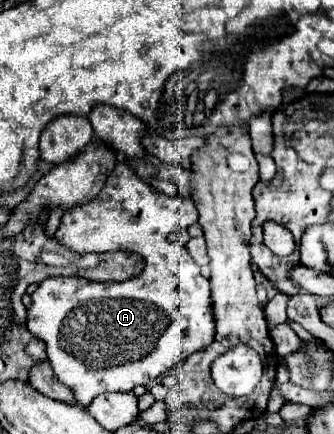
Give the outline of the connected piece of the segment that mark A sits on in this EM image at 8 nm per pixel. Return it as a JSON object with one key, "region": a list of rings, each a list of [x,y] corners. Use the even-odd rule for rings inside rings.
{"region":[[[118,162],[112,170],[112,174],[108,176],[104,188],[100,190],[100,194],[96,196],[96,200],[92,200],[90,204],[84,204],[84,208],[76,208],[76,212],[68,212],[68,216],[62,216],[62,222],[56,230],[56,240],[72,250],[72,252],[78,252],[78,254],[90,254],[90,252],[96,252],[96,254],[102,254],[102,252],[116,252],[116,250],[124,250],[124,252],[132,252],[136,256],[140,256],[144,260],[144,270],[132,278],[132,280],[126,280],[126,282],[106,282],[106,284],[100,284],[100,282],[88,282],[88,280],[76,280],[76,278],[48,278],[44,282],[40,282],[38,290],[32,294],[32,306],[28,308],[28,330],[44,340],[48,344],[46,352],[48,352],[48,360],[54,368],[54,374],[56,378],[66,384],[68,388],[74,390],[76,394],[76,400],[84,406],[88,406],[98,394],[102,392],[130,392],[134,386],[138,384],[150,384],[156,376],[168,372],[172,366],[176,366],[180,360],[186,360],[192,352],[198,352],[200,348],[208,346],[212,342],[212,336],[214,336],[214,320],[212,320],[212,306],[210,306],[210,282],[208,278],[202,276],[198,264],[192,260],[192,256],[188,254],[186,250],[186,242],[190,240],[188,236],[188,226],[194,224],[198,220],[198,210],[194,206],[192,200],[184,200],[180,196],[166,196],[162,192],[158,192],[156,188],[152,188],[148,182],[140,180],[138,174],[130,168],[130,164],[126,162]],[[168,234],[178,234],[178,240],[172,242],[168,240]]]}

